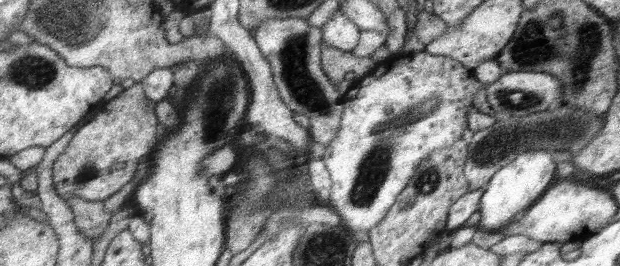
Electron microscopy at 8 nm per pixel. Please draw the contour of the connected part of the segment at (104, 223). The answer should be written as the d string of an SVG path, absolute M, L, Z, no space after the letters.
M76 195L68 199L68 203L76 213L76 227L80 227L82 235L90 235L92 241L98 239L110 227L114 213L106 211L104 201L88 201Z

